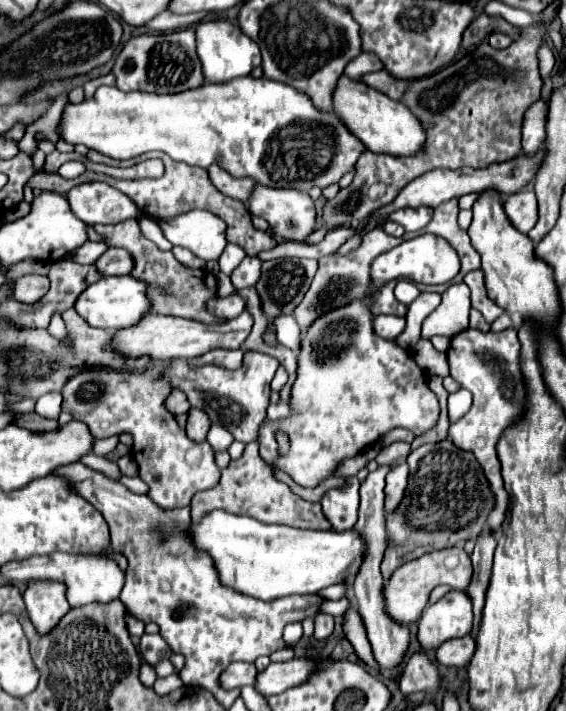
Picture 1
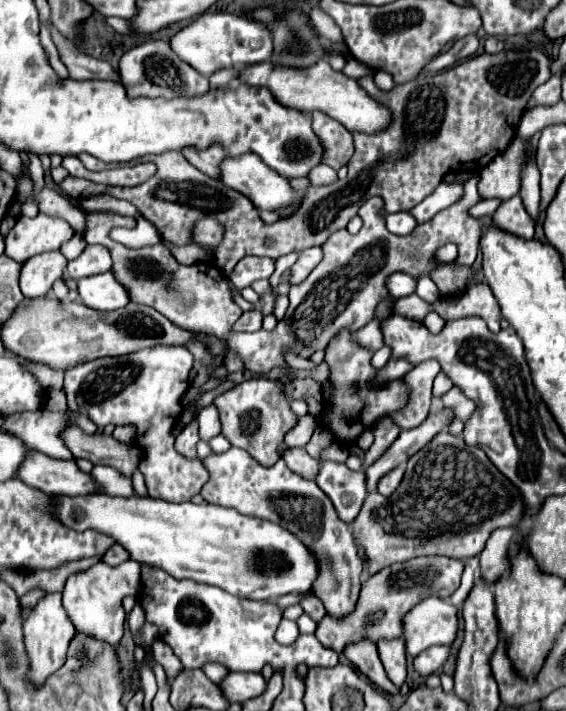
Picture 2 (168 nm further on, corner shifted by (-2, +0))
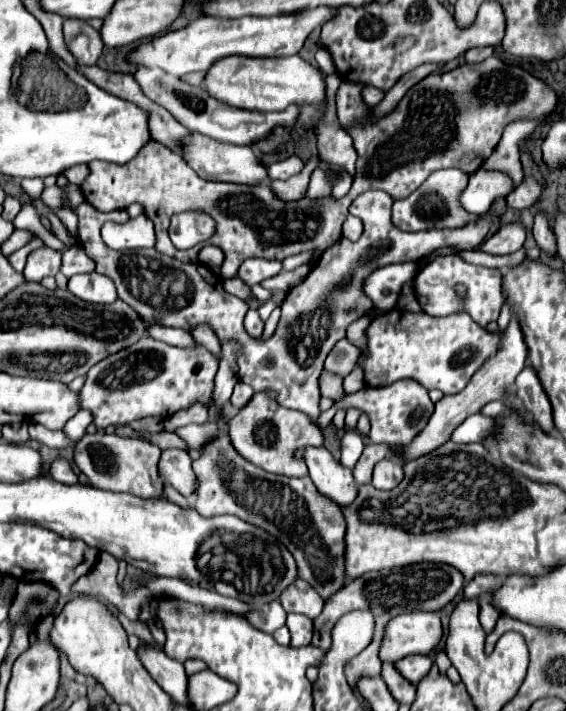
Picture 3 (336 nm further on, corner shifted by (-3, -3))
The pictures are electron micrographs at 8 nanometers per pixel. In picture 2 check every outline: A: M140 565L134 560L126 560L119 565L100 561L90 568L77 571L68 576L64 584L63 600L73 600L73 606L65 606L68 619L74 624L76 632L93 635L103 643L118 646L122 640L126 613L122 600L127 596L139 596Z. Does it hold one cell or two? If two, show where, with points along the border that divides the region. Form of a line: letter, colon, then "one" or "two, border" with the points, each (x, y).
A: one

